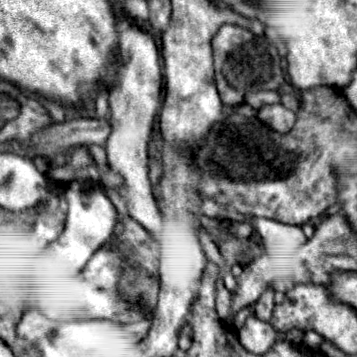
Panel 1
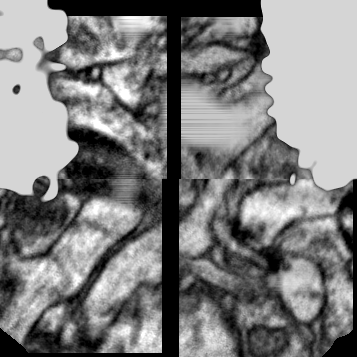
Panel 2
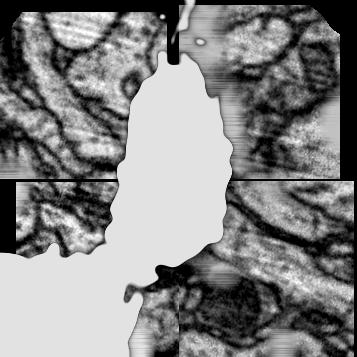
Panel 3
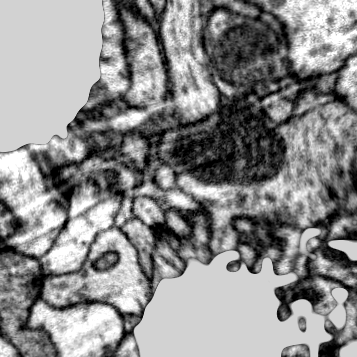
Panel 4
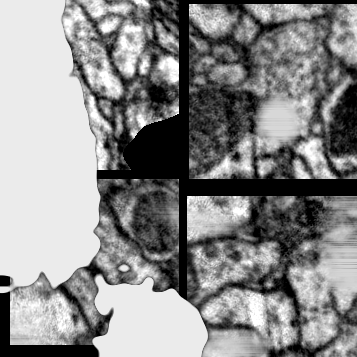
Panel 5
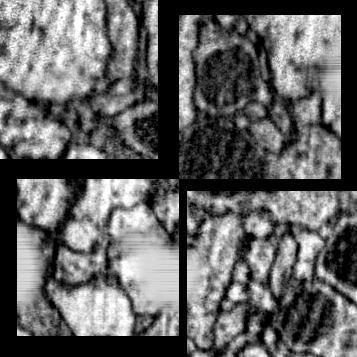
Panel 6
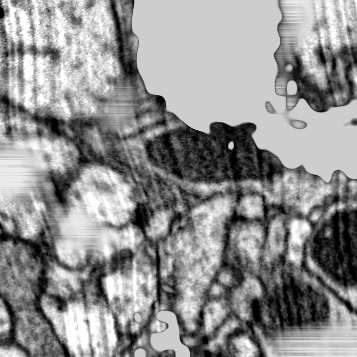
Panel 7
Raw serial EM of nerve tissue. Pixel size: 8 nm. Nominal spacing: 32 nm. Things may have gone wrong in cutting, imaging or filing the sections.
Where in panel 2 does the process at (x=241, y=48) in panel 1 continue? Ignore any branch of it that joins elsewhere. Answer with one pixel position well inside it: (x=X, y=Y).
(x=38, y=213)

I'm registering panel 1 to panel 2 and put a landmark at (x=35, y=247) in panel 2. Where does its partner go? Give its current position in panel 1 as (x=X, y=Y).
(x=223, y=38)

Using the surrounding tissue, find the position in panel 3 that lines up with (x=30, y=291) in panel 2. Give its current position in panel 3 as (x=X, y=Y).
(x=309, y=292)

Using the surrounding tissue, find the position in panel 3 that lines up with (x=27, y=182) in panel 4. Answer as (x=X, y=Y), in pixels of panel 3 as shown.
(x=250, y=47)

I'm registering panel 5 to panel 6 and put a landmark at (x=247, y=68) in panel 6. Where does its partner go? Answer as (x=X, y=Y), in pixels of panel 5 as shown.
(x=167, y=202)

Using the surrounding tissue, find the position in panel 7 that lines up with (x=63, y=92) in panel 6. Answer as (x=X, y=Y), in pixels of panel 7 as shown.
(x=70, y=111)

